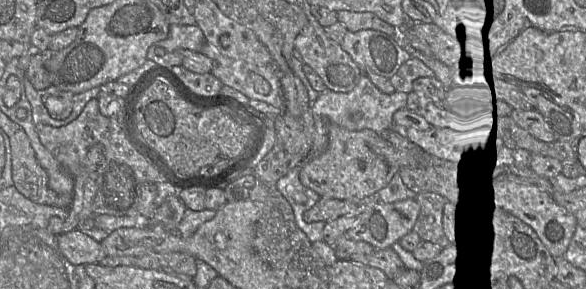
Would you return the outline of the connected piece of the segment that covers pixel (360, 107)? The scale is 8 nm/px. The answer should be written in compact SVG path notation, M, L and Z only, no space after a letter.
M293 51L289 59L289 67L292 72L303 83L307 90L308 98L310 100L310 111L314 119L314 139L311 149L309 151L309 158L316 157L322 154L328 144L328 131L330 124L337 124L351 131L361 131L364 129L372 130L378 134L385 134L390 129L393 129L393 114L407 105L407 94L405 92L395 91L391 94L381 92L369 79L369 77L362 70L362 75L357 86L348 93L338 93L326 89L318 93L310 85L306 78L298 53Z

